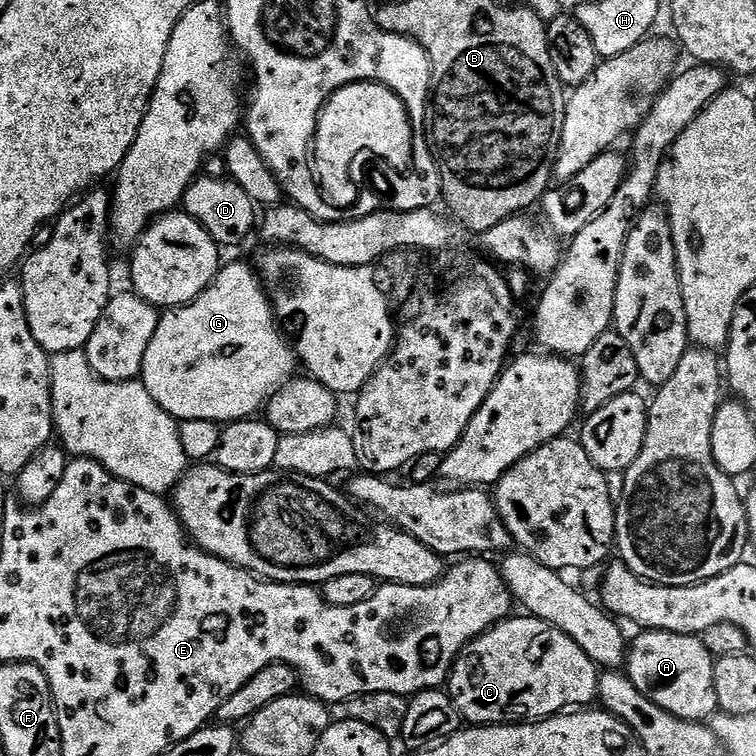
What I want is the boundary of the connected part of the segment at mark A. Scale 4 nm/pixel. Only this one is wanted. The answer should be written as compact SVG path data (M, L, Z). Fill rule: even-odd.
M644 630L626 648L626 674L650 702L679 720L708 722L717 714L714 694L714 657L700 636Z

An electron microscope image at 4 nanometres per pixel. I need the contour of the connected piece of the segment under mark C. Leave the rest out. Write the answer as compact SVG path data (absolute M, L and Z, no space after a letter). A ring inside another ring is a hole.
M520 614L520 617L509 618L495 624L488 631L480 635L479 640L473 640L467 648L464 649L459 660L452 666L451 672L448 674L448 683L446 691L448 697L454 702L454 706L460 712L461 717L469 725L472 726L495 726L498 724L519 724L521 722L535 722L537 720L547 720L550 716L559 716L567 713L569 710L580 710L597 699L596 686L598 683L598 665L584 653L577 644L566 634L562 634L562 630L558 630L553 624L547 624L536 617L527 614Z

